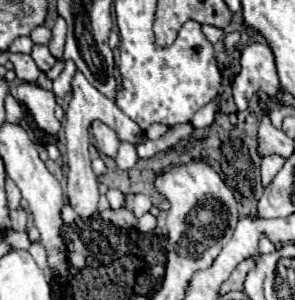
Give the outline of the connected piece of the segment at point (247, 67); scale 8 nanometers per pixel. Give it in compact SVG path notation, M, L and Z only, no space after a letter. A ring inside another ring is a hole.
M247 45L241 53L241 73L235 77L231 87L237 111L245 111L257 91L265 91L269 97L275 97L277 87L279 79L273 63L273 51L269 51L269 45Z

